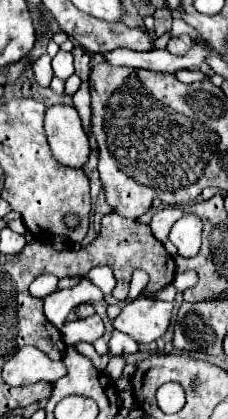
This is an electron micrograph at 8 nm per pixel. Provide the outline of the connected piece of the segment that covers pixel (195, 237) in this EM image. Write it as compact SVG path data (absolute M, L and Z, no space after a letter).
M182 215L172 231L170 231L170 241L178 247L178 253L182 257L194 257L200 251L200 231L202 223L198 215Z

